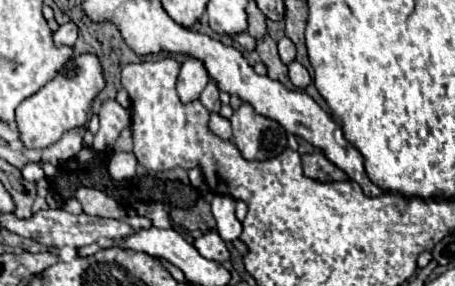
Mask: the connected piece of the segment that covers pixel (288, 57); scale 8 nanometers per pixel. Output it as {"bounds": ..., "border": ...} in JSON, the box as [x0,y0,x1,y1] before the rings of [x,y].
{"bounds":[279,37,295,65],"border":[[[289,37],[279,39],[279,55],[281,55],[281,61],[287,63],[287,65],[295,59],[295,45]]]}

